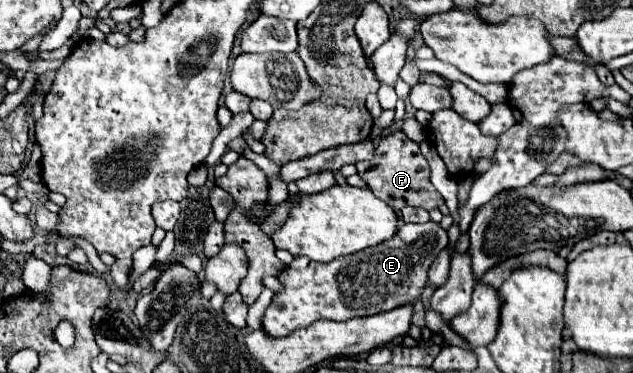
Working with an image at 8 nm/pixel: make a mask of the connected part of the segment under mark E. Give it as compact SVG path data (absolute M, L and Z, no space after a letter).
M426 221L426 223L402 223L398 229L398 235L394 235L392 239L388 239L376 247L358 251L354 255L338 257L330 263L316 263L316 261L310 261L308 257L296 257L286 267L286 271L278 277L282 281L284 289L278 295L274 295L270 307L266 309L266 315L262 321L264 331L272 337L286 337L292 331L296 331L300 327L308 327L318 319L348 321L352 317L368 317L368 315L392 311L396 307L414 305L424 291L426 273L430 269L430 263L446 247L448 247L448 231L436 221Z

